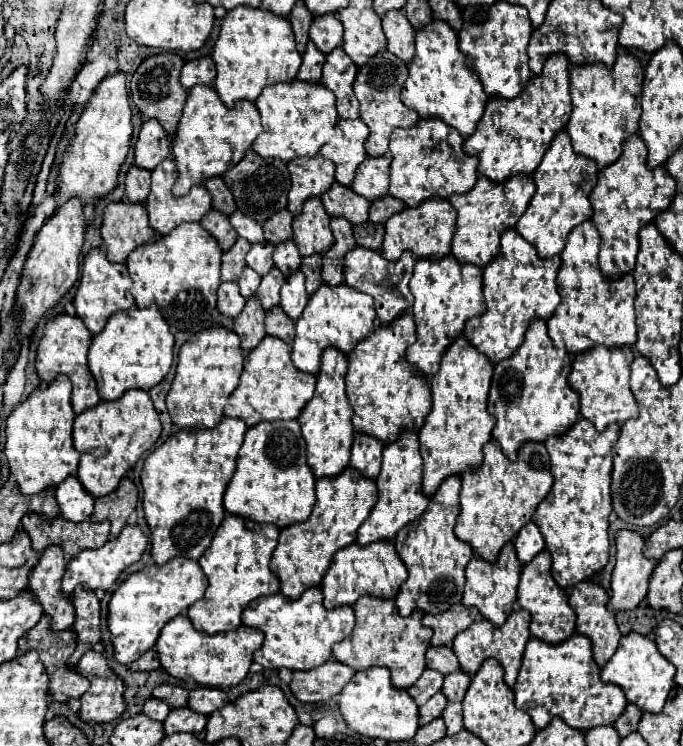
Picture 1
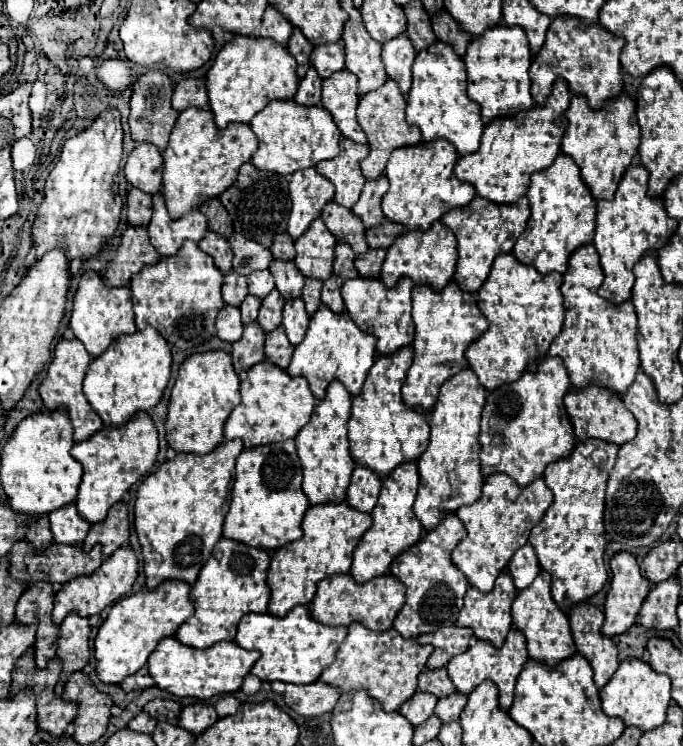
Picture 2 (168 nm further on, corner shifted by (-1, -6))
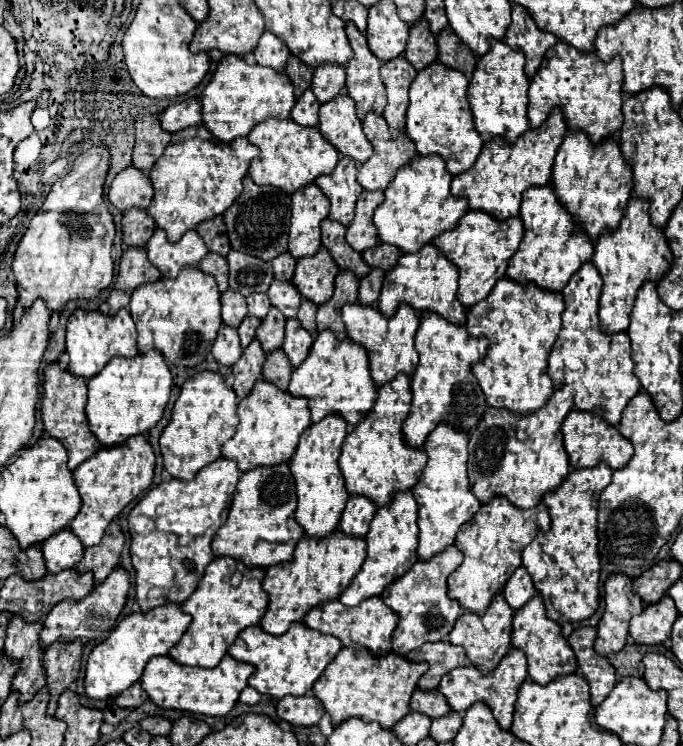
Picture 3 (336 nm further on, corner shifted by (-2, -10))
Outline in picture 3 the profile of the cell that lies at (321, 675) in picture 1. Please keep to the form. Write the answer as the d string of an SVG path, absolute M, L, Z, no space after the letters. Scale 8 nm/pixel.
M287 695L287 699L281 699L277 703L277 715L291 725L311 727L319 723L325 711L323 707L319 707L319 701L313 695L301 695L301 697Z

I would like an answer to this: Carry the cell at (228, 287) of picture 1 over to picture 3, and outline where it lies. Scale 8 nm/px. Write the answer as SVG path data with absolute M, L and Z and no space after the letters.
M221 325L215 341L213 341L213 347L211 347L211 353L213 357L223 363L223 365L235 365L235 361L241 357L241 343L239 343L239 333L235 327L227 327L227 325Z

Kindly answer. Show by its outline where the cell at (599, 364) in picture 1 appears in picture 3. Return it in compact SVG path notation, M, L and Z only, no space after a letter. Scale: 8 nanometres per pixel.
M573 409L563 421L561 431L565 439L565 449L569 453L569 463L573 469L593 467L599 461L605 461L611 469L621 469L623 463L627 463L633 455L631 441L627 441L627 437L623 437L617 427L611 427L611 423L607 423L601 415L589 415L589 411L583 413L579 409Z

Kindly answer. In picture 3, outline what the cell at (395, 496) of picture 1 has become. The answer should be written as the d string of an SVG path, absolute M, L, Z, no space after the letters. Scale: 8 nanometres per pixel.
M397 491L387 505L377 509L369 533L365 535L365 541L367 541L367 557L363 561L363 567L351 581L351 587L347 587L347 591L343 591L343 595L339 597L339 601L345 603L347 607L353 607L367 597L381 595L391 581L403 575L419 559L417 557L417 503L411 491Z

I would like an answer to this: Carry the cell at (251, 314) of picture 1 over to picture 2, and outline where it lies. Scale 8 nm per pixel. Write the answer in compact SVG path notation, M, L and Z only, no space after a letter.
M250 323L250 327L244 327L244 335L238 343L232 345L232 363L236 373L248 371L252 365L260 363L264 357L264 337L266 333L258 323Z

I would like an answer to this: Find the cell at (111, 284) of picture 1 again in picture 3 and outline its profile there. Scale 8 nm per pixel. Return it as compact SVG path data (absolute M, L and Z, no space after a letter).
M81 307L75 309L69 315L69 323L67 323L67 351L69 351L69 371L83 379L91 379L93 375L97 375L115 355L121 357L137 355L135 353L137 331L129 311L121 309L117 315L105 315L101 311L89 311Z

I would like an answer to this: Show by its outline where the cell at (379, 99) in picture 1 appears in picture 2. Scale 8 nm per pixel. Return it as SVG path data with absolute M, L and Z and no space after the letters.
M388 79L378 91L372 91L370 95L364 95L360 99L358 109L356 109L356 119L358 119L360 127L362 127L362 131L366 133L368 147L370 147L370 155L360 161L362 175L366 179L378 179L384 173L386 161L388 161L388 157L390 157L390 153L394 149L418 145L422 141L420 131L406 123L404 109L406 109L406 97L398 91L398 85L392 79Z

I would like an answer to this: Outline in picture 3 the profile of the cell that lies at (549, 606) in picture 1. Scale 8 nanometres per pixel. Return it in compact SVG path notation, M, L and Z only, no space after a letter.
M539 593L533 599L529 599L521 609L515 611L511 643L513 643L513 647L525 651L527 665L529 665L529 679L537 681L539 685L547 685L549 681L553 681L559 675L577 671L577 659L571 651L571 645L561 635L561 625L547 617L543 601L539 599Z

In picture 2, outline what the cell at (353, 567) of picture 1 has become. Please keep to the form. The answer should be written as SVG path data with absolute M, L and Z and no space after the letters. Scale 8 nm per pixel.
M334 575L334 579L324 579L318 585L318 591L316 591L312 603L308 605L308 609L310 609L312 619L316 619L318 623L324 623L324 625L348 627L352 621L356 621L356 623L362 623L364 627L368 627L370 631L382 633L392 627L392 621L396 619L398 611L402 609L404 591L406 591L406 587L402 587L402 583L398 583L392 575L376 577L362 585L354 583L352 575Z

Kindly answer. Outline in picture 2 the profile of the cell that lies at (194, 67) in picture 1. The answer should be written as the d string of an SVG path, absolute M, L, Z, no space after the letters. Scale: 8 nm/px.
M182 79L172 95L172 109L174 111L184 111L188 107L206 107L208 105L208 95L206 95L206 83L204 79Z

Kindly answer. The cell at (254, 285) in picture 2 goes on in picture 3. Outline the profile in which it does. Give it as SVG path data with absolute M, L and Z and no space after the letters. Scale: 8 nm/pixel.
M259 293L259 295L249 295L247 297L247 305L249 305L249 313L251 315L257 315L259 319L263 319L271 307L269 299L265 293Z

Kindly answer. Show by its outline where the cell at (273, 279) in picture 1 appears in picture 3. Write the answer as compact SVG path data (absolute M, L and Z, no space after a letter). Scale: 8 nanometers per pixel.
M271 307L267 317L261 321L257 329L257 339L263 343L263 351L271 353L273 349L283 345L283 333L285 333L285 317L279 313L277 307Z

